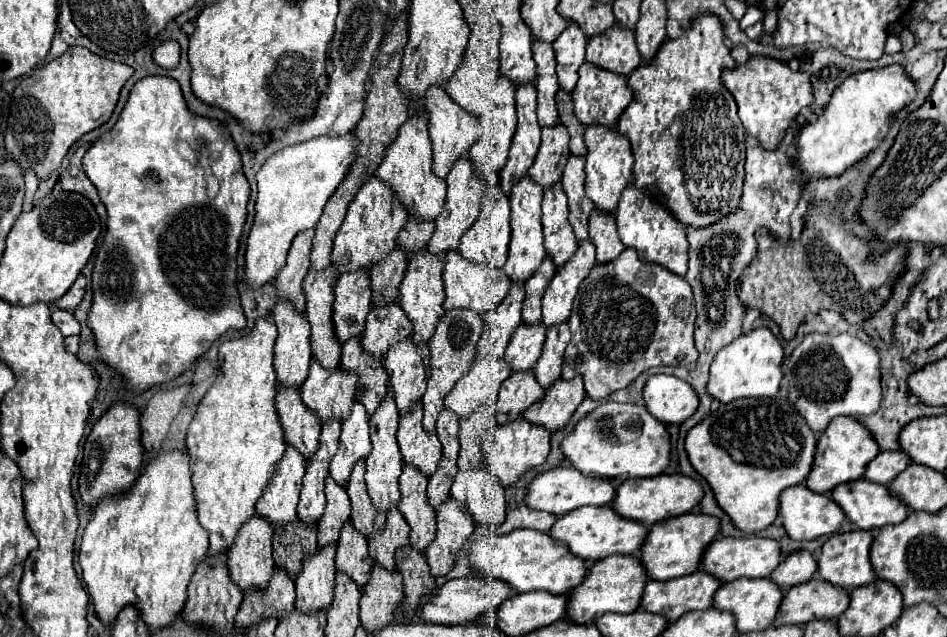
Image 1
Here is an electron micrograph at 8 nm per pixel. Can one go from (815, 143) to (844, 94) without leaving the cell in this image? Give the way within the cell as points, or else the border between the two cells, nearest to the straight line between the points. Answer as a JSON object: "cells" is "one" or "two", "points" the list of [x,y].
{"cells":"one","points":[[844,130]]}

